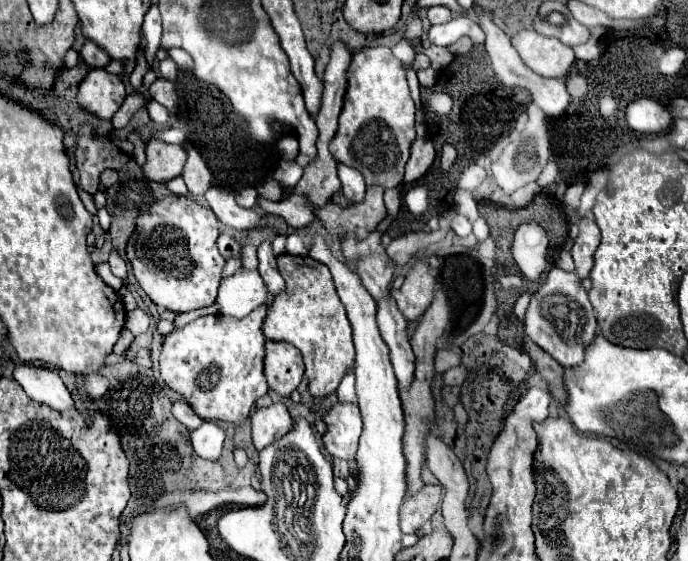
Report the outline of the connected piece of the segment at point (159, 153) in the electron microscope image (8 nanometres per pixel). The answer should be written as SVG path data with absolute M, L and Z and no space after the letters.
M150 139L146 145L146 163L142 173L152 181L170 181L178 177L184 169L186 153L180 145L168 145L156 139Z

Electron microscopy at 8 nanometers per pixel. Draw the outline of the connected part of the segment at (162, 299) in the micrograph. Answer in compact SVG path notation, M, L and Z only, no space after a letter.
M168 195L156 201L144 215L136 217L136 225L142 227L138 235L134 231L128 239L126 257L142 291L158 307L174 313L186 313L210 305L216 299L220 273L226 263L216 247L220 231L212 209L188 197Z

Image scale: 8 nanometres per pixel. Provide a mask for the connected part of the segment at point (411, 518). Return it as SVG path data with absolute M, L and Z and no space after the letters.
M426 485L420 493L406 499L400 507L400 527L404 533L418 531L426 521L432 519L440 505L442 487L440 485Z

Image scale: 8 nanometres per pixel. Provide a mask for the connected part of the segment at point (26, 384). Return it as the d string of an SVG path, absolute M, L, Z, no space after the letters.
M18 365L14 369L14 379L22 385L28 397L38 403L44 403L56 411L68 411L74 407L70 391L66 389L66 385L54 369Z

